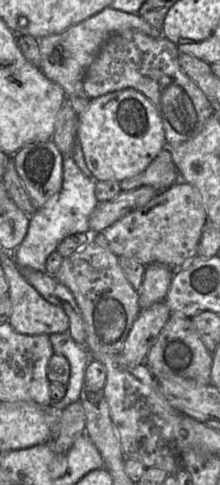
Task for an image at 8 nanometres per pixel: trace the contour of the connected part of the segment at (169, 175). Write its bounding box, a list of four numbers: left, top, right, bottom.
[120,147,181,191]

